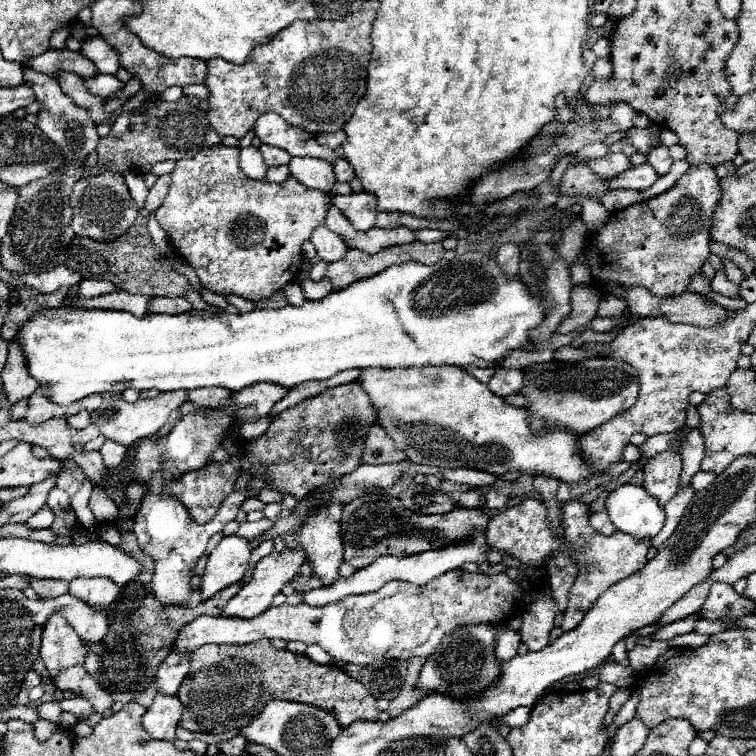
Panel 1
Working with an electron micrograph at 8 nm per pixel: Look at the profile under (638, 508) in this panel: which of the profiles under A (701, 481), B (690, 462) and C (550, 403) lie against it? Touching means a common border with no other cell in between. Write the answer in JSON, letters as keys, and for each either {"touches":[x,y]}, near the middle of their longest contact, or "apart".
{"A":"apart","B":"apart","C":"apart"}

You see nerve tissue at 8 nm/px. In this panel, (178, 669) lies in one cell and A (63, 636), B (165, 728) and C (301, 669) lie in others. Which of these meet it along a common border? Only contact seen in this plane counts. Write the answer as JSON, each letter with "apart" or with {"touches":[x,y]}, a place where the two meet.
{"A":"apart","B":{"touches":[167,694]},"C":{"touches":[185,675]}}

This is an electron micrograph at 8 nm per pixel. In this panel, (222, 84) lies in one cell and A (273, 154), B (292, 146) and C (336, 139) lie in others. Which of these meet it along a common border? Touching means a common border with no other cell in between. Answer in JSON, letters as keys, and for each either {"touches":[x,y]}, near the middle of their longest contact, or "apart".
{"A":"apart","B":{"touches":[286,121]},"C":{"touches":[328,132]}}

